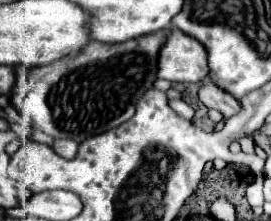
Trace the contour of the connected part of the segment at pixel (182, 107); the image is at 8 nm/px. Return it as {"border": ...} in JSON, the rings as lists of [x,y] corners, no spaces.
{"border":[[[173,98],[173,100],[169,100],[169,106],[181,116],[181,118],[187,118],[187,120],[191,120],[193,118],[193,108],[187,104],[187,102],[183,102],[181,98]]]}

